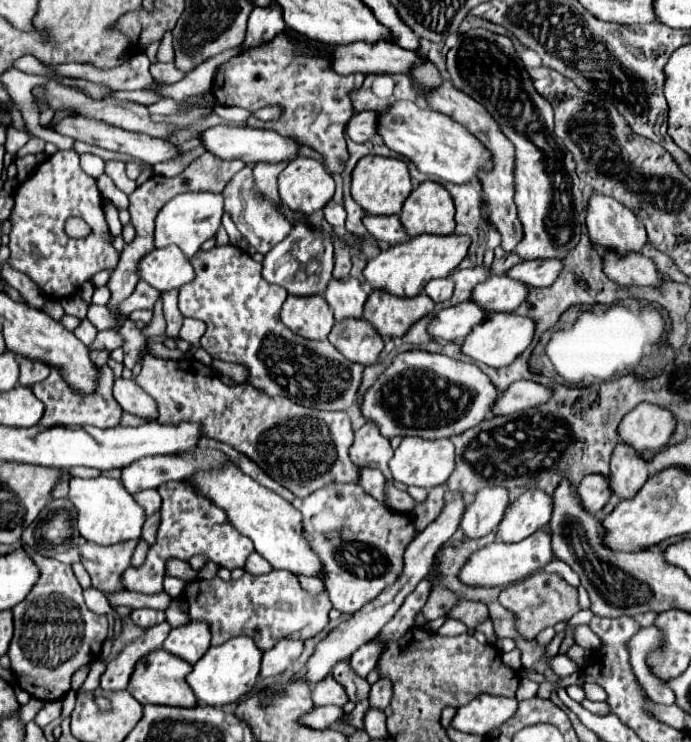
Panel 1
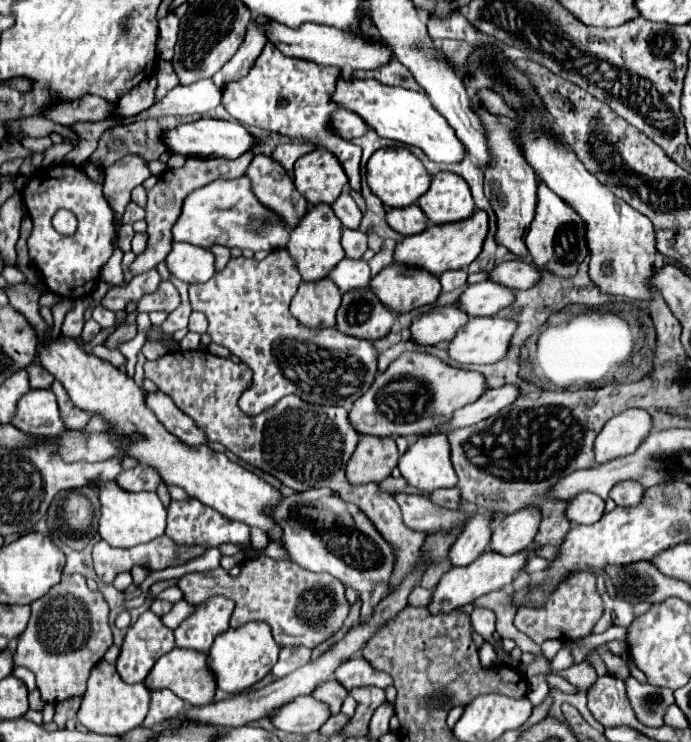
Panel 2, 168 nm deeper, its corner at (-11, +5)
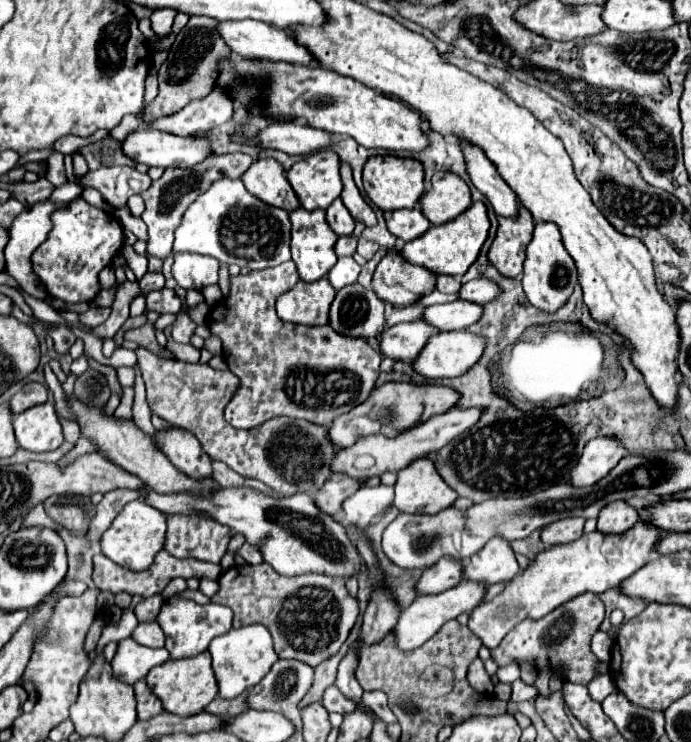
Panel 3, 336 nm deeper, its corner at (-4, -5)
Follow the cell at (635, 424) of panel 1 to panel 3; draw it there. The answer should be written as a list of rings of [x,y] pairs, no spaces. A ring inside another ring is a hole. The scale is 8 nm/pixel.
[[[597,436],[587,442],[581,460],[571,472],[571,484],[589,486],[601,480],[607,472],[613,470],[613,466],[627,454],[621,440],[615,436]]]

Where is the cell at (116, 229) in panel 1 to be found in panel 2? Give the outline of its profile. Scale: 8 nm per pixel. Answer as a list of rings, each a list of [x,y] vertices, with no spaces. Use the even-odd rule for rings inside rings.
[[[122,224],[120,226],[120,234],[118,234],[118,246],[122,252],[130,252],[130,242],[134,238],[134,230],[130,224]]]

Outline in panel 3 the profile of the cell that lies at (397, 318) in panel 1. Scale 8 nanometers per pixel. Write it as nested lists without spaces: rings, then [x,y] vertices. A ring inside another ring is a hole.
[[[387,254],[373,274],[373,290],[391,306],[411,306],[435,290],[435,280],[433,272],[401,260],[399,254]]]

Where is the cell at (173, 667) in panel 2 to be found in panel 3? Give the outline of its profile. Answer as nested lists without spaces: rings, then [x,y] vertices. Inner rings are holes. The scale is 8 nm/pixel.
[[[201,652],[195,658],[181,658],[181,660],[167,660],[161,666],[155,666],[147,674],[147,686],[153,694],[157,694],[163,700],[163,708],[179,714],[179,716],[191,716],[205,710],[205,706],[217,696],[217,682],[211,668],[211,656],[209,652]]]

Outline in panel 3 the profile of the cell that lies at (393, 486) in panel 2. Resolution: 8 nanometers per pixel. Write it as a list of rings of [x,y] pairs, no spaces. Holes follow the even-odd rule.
[[[379,484],[375,488],[363,486],[349,500],[345,500],[343,504],[345,516],[341,518],[341,524],[345,524],[345,528],[351,524],[367,528],[371,520],[383,514],[391,504],[393,504],[393,486],[385,484]]]

